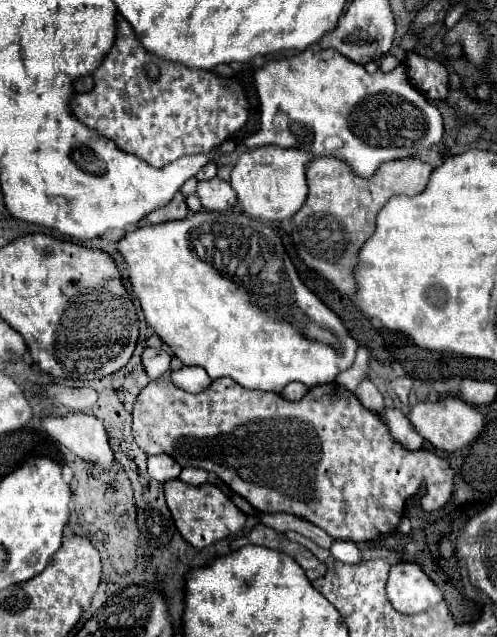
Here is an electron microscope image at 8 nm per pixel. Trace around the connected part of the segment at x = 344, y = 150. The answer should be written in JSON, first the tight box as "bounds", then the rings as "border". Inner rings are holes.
{"bounds":[242,48,444,178],"border":[[[308,48],[292,58],[268,60],[254,72],[254,84],[260,100],[262,130],[242,141],[249,149],[274,144],[282,148],[302,148],[316,156],[336,156],[342,158],[358,176],[370,178],[382,162],[414,156],[420,150],[438,144],[444,134],[438,108],[410,84],[404,66],[398,66],[388,74],[380,70],[368,74],[364,66],[350,62],[342,54],[336,54],[336,50]]]}

